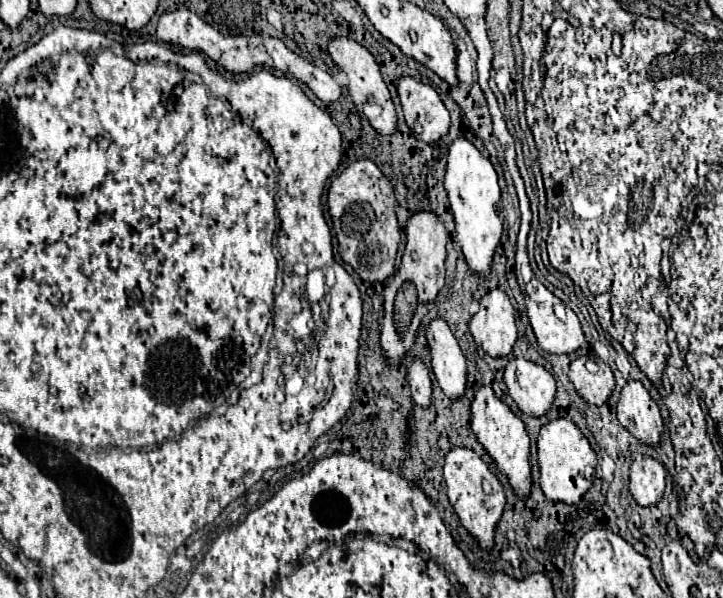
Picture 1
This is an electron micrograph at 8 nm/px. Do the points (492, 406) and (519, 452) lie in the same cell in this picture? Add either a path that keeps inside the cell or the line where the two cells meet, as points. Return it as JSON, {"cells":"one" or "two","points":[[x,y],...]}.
{"cells":"one","points":[[514,430]]}

